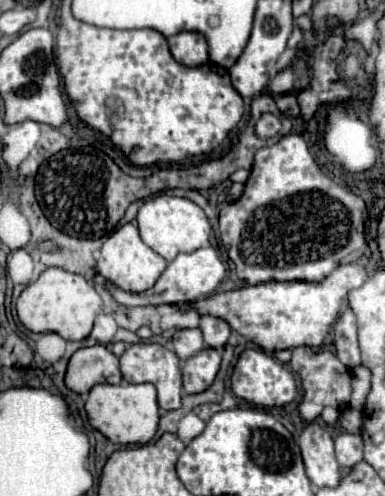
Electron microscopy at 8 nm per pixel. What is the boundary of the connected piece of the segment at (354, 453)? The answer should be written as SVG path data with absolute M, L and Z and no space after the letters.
M339 433L335 437L335 455L341 467L351 469L359 461L363 461L363 441L361 435Z

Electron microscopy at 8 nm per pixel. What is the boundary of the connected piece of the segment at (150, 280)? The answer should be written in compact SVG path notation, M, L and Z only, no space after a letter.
M127 223L121 229L117 229L103 243L101 259L97 261L99 273L107 281L111 281L115 287L119 287L121 291L127 291L127 293L143 293L143 291L151 289L155 285L155 281L161 277L161 273L165 271L165 267L167 267L167 261L141 241L135 223Z

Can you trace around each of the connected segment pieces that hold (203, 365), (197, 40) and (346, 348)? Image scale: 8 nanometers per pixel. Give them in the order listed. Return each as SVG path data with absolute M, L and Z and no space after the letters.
M205 347L197 355L183 361L183 387L185 393L201 393L205 391L221 365L221 353L219 349Z
M183 31L171 35L167 41L175 61L185 67L199 67L209 61L209 45L201 33Z
M347 309L335 323L335 349L337 349L337 359L349 369L361 363L357 345L357 327L351 309Z

